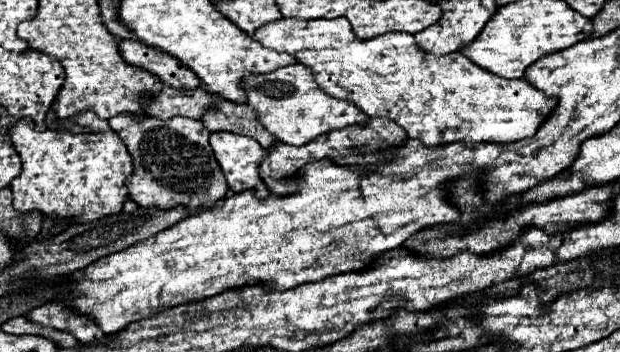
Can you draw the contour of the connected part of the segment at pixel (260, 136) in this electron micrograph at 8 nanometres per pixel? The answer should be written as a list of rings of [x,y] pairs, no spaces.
[[[213,95],[217,107],[209,111],[201,121],[209,131],[229,131],[257,139],[265,149],[271,149],[277,139],[259,123],[257,113],[249,105],[235,105],[217,95]]]

